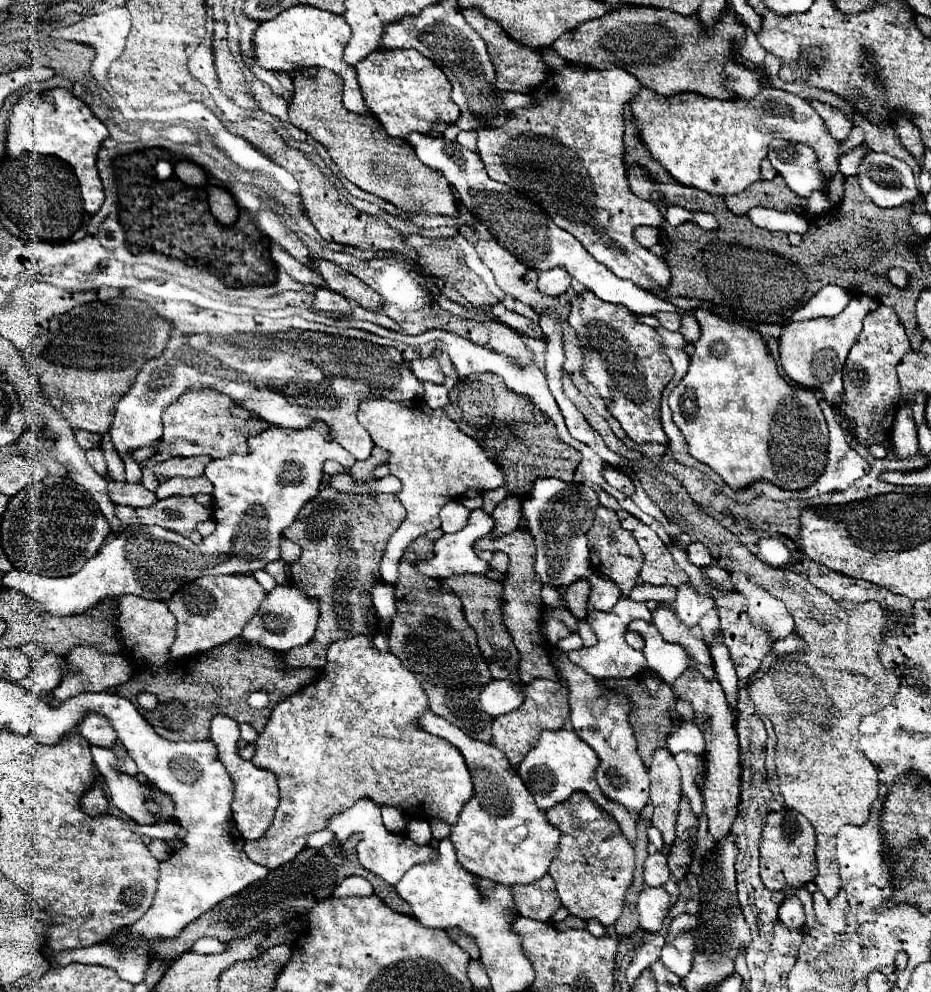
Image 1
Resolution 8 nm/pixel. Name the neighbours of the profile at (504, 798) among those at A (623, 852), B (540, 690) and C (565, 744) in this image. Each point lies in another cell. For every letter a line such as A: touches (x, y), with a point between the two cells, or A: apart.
A: touches (557, 842)
B: touches (504, 754)
C: touches (528, 791)

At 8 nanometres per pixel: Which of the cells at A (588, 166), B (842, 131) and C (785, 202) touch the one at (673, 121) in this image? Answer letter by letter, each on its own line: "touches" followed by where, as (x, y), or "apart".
A: touches (631, 99)
B: touches (824, 123)
C: touches (742, 191)

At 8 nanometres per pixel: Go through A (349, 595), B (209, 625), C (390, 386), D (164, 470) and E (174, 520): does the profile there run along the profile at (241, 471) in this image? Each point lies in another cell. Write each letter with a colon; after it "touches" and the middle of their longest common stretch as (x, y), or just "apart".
A: touches (301, 508)
B: touches (209, 575)
C: touches (328, 437)
D: touches (206, 465)
E: touches (162, 527)

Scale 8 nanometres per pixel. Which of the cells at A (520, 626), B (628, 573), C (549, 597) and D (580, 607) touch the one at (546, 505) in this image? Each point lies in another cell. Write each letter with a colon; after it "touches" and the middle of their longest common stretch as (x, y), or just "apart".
A: touches (535, 555)
B: touches (587, 540)
C: touches (553, 586)
D: touches (575, 580)

